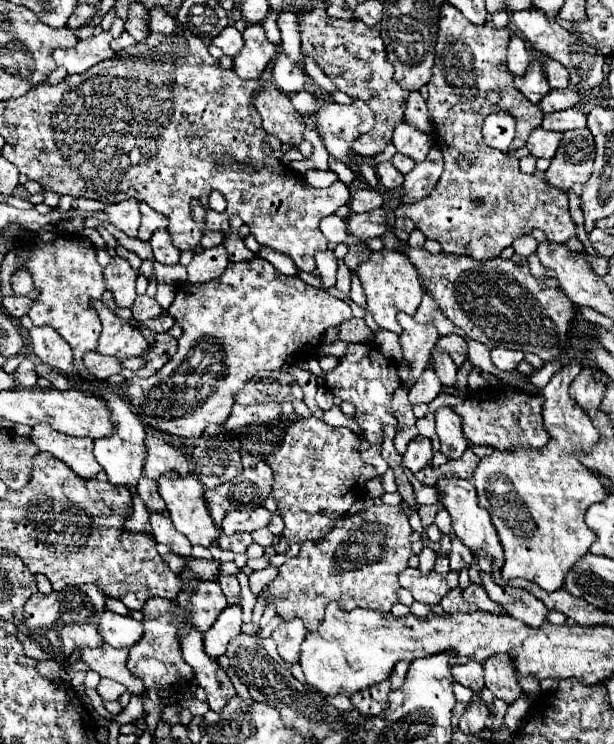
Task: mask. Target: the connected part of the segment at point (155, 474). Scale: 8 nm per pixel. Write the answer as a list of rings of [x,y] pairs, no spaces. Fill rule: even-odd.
[[[158,432],[146,434],[146,446],[148,446],[148,458],[144,464],[144,476],[158,480],[166,470],[174,470],[180,476],[184,476],[186,472],[190,472],[188,460],[184,458],[184,454],[172,446],[164,436],[160,436]]]

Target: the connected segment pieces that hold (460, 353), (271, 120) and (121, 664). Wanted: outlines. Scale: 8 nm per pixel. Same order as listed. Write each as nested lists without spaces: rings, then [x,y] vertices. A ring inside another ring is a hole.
[[[448,334],[448,336],[440,336],[438,338],[440,348],[444,348],[448,354],[452,354],[454,364],[460,369],[464,358],[466,358],[466,342],[462,336],[456,334]]]
[[[266,84],[254,96],[254,106],[262,116],[264,130],[276,136],[282,144],[292,144],[296,148],[304,140],[304,122],[296,116],[298,112],[290,104],[290,98],[274,84]]]
[[[100,644],[96,648],[78,648],[76,654],[78,660],[82,660],[90,670],[122,682],[132,694],[142,694],[142,682],[126,670],[128,648],[112,648],[110,644]]]

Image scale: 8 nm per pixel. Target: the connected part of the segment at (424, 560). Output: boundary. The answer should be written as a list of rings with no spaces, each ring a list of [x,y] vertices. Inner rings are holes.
[[[424,548],[420,552],[420,566],[418,566],[418,570],[420,572],[430,572],[434,568],[434,558],[436,558],[434,550],[432,548]]]

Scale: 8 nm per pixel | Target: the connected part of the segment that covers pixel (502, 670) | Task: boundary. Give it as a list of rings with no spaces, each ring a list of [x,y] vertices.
[[[492,656],[484,662],[484,678],[486,678],[486,688],[492,690],[496,698],[502,698],[504,702],[514,702],[522,688],[518,684],[516,668],[512,668],[512,660],[508,656]]]

